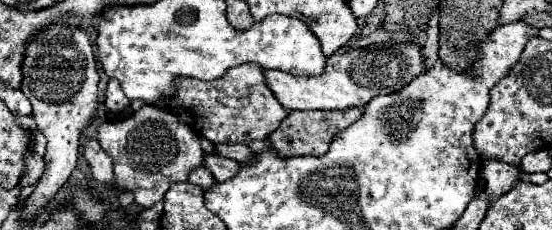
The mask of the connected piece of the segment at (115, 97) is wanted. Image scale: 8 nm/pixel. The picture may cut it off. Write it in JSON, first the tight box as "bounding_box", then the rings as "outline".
{"bounding_box":[105,78,131,112],"outline":[[[115,78],[109,80],[107,90],[105,90],[105,108],[111,112],[119,112],[123,108],[127,108],[131,104],[131,100],[123,94],[119,82],[115,82]]]}

